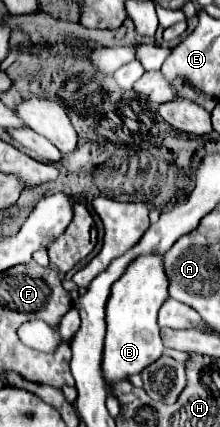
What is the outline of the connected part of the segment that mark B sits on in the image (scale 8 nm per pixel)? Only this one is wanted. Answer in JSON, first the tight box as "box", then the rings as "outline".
{"box":[102,254,168,396],"outline":[[[148,254],[148,256],[138,256],[122,274],[120,280],[112,284],[110,298],[106,302],[106,342],[104,342],[104,354],[102,354],[102,370],[104,370],[104,380],[106,380],[106,390],[108,394],[114,396],[112,384],[118,384],[120,380],[128,380],[132,374],[140,374],[148,364],[156,362],[164,354],[164,346],[158,334],[158,308],[162,302],[168,298],[168,278],[162,268],[162,256],[158,254]]]}

